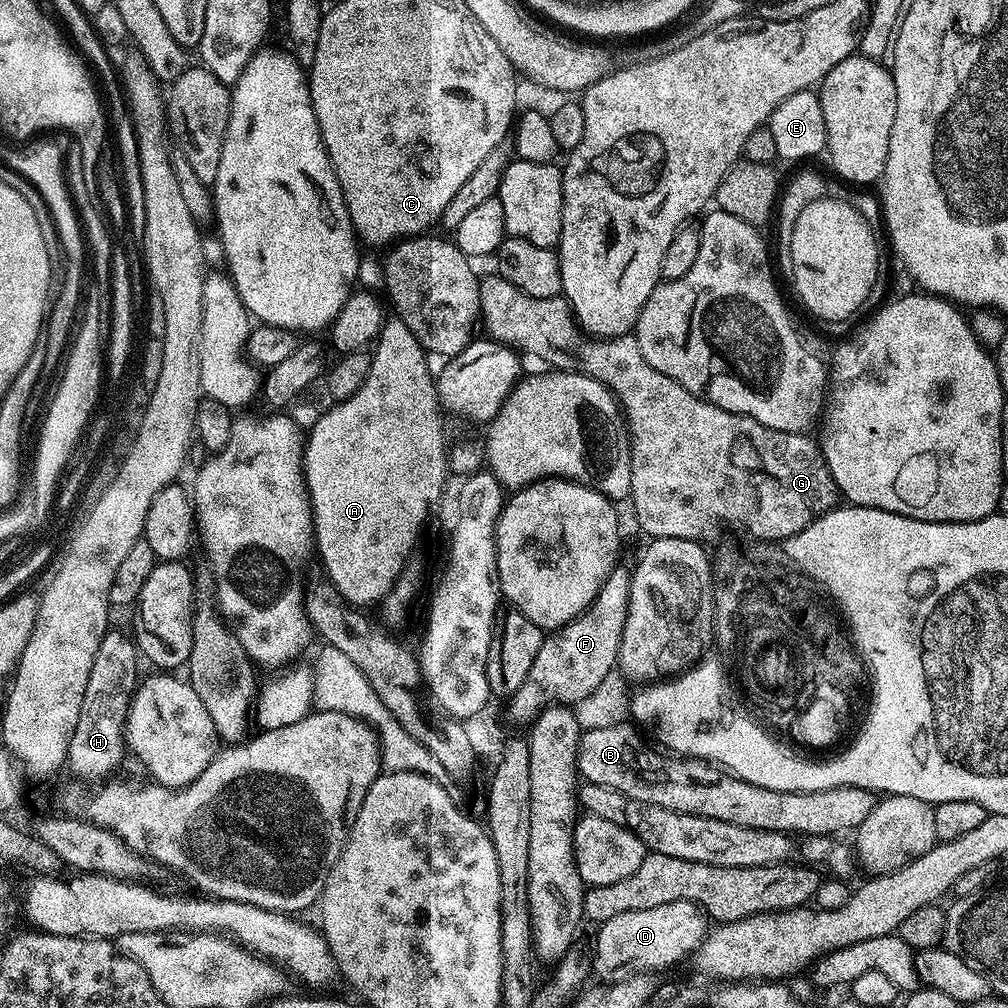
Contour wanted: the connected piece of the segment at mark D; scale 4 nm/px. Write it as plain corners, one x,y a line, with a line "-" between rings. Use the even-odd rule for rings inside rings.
675,900
674,902
666,902
664,906
653,906
650,910
626,910
626,914
614,914
614,918
603,921
599,925
600,933
597,934
596,940
594,939
594,968
597,973
599,972
620,972
623,968
636,968
632,970
644,970
640,968
666,968
670,964
676,963
682,959
684,955
693,953
704,941
704,937
710,928
710,920
700,905
695,904
690,900

